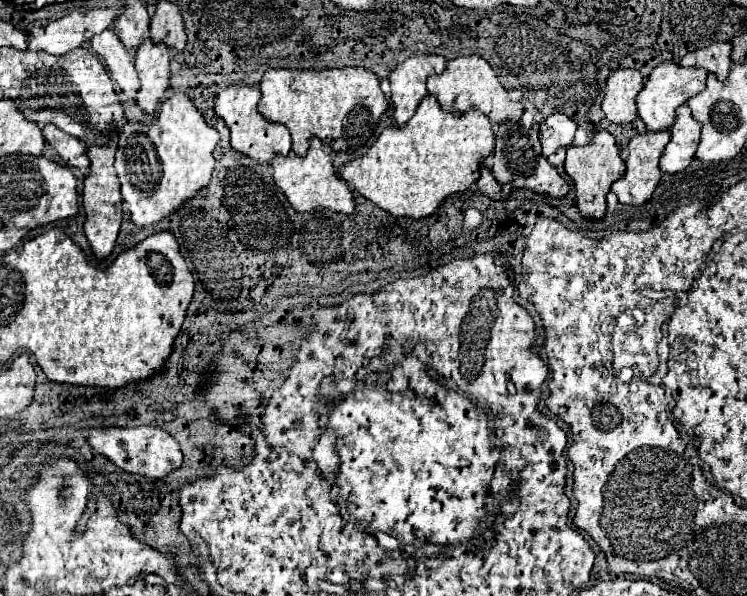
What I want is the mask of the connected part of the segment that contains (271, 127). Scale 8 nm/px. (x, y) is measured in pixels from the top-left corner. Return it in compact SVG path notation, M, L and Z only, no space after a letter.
M232 84L232 86L226 86L222 92L218 92L214 112L230 128L230 142L232 142L234 150L248 154L250 158L254 158L260 164L270 164L270 160L274 158L276 152L280 152L280 154L290 152L292 140L290 140L290 134L288 134L286 126L270 122L258 112L258 100L260 100L258 86Z

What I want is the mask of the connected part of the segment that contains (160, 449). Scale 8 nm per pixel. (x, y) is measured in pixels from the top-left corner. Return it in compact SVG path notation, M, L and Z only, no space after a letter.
M158 426L88 428L88 442L98 454L104 454L118 468L122 468L126 472L148 476L148 478L162 478L172 468L178 468L182 464L182 452L178 448L178 442L166 430L162 430Z

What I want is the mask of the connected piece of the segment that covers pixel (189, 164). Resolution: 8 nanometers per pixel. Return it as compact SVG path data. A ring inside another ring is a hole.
M176 92L162 102L160 112L150 122L126 120L118 134L114 168L120 178L122 200L130 210L132 222L138 226L154 224L204 188L212 176L212 150L218 138L220 134L216 128L204 120L194 102L182 92Z

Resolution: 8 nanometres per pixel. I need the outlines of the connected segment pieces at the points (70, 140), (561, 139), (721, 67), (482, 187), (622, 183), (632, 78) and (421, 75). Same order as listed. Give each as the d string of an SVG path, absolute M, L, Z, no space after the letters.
M46 124L42 130L44 138L48 144L52 144L52 148L58 152L60 160L68 166L78 166L78 168L86 168L88 156L86 156L86 144L58 128L54 128L54 124Z
M554 112L550 114L542 126L540 126L540 144L542 144L542 156L554 154L558 148L566 148L574 142L576 122L572 122L566 114Z
M714 42L706 48L688 52L682 60L682 66L700 66L708 72L716 74L718 80L726 78L730 72L730 44L728 42Z
M482 166L480 178L478 178L476 184L478 184L478 190L480 190L480 192L484 192L486 196L490 196L490 198L494 198L494 200L502 200L502 198L508 196L508 194L504 194L504 192L506 192L506 186L502 186L502 184L496 182L496 178L494 178L492 172L490 172L490 168L484 168L484 166Z
M670 130L634 134L628 142L628 158L624 176L612 184L612 192L622 204L646 202L660 182L658 160L664 144L670 140Z
M616 68L616 70L612 70L608 80L606 80L606 92L604 92L604 100L602 100L602 110L604 110L606 118L616 122L616 124L632 122L638 116L634 98L642 90L642 84L644 84L644 78L636 68Z
M414 52L408 60L400 62L390 74L390 88L392 88L392 106L394 118L398 124L406 124L414 114L420 100L428 94L426 90L426 76L434 72L442 72L446 66L446 58L438 54L424 54Z

